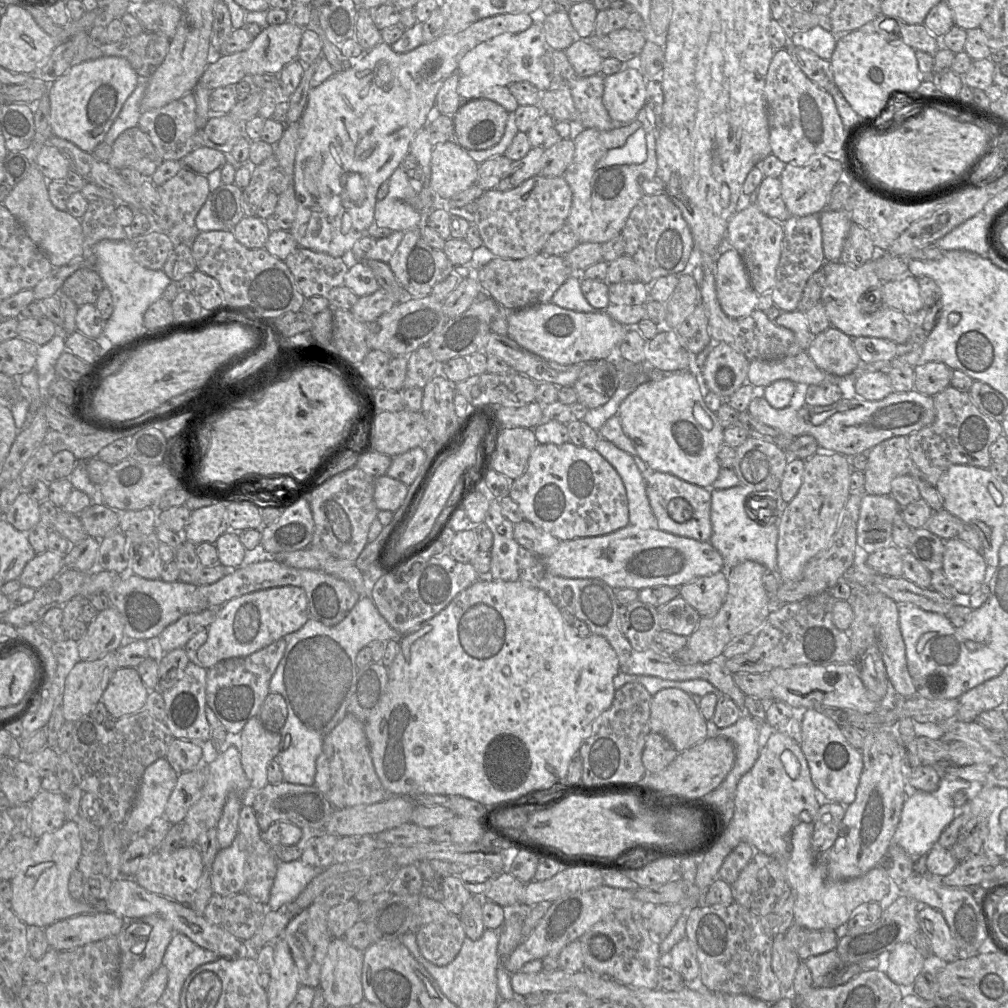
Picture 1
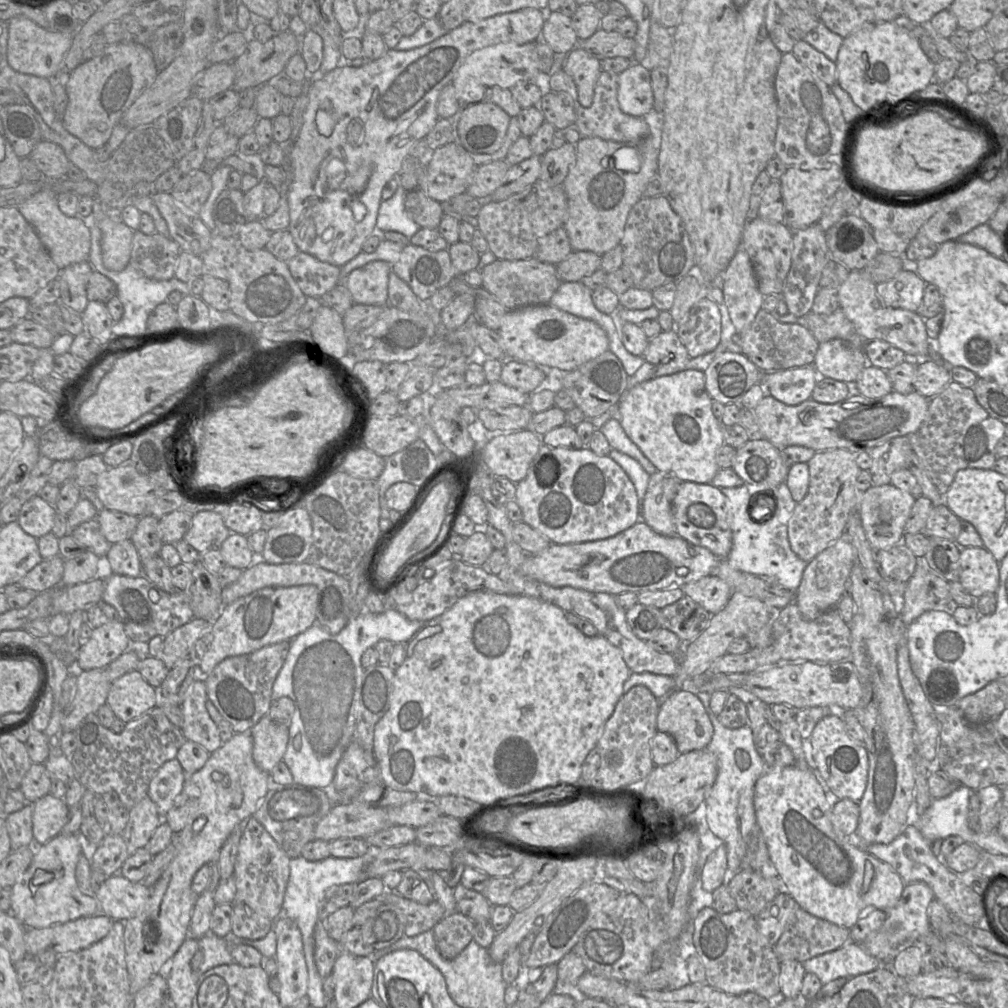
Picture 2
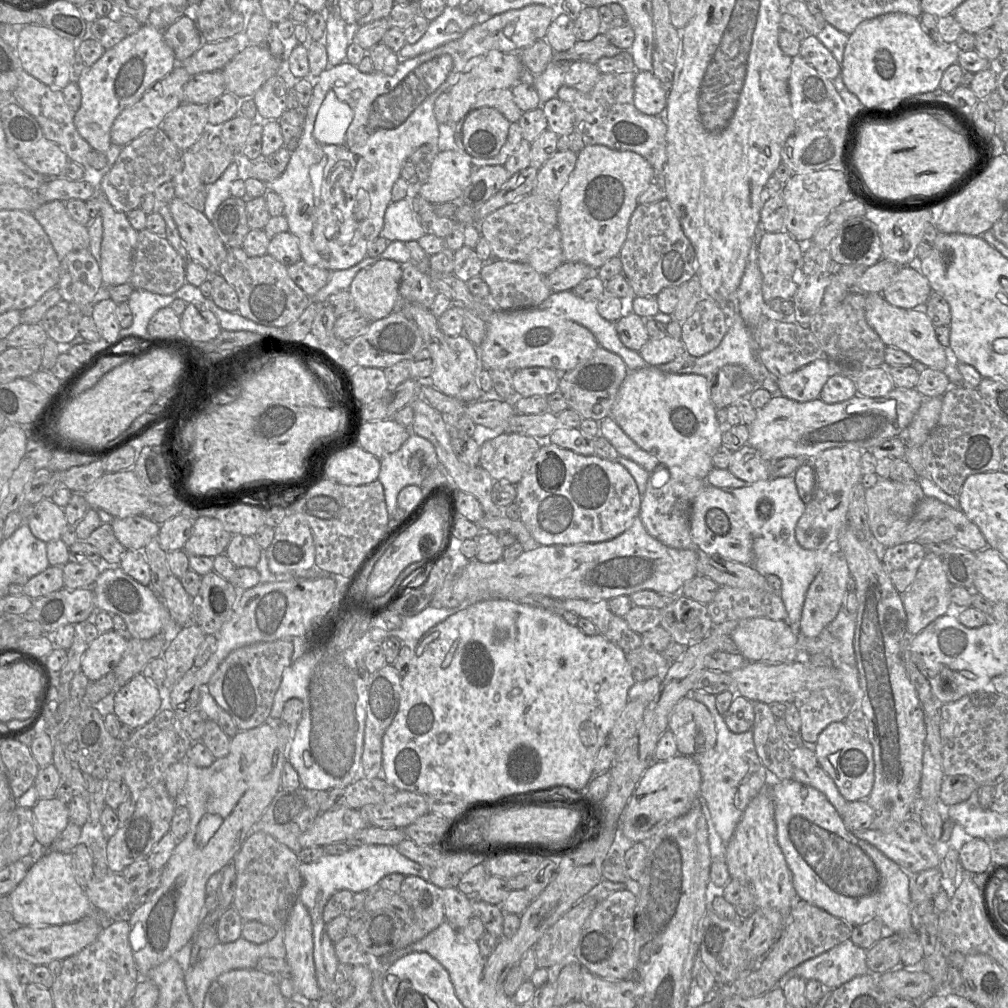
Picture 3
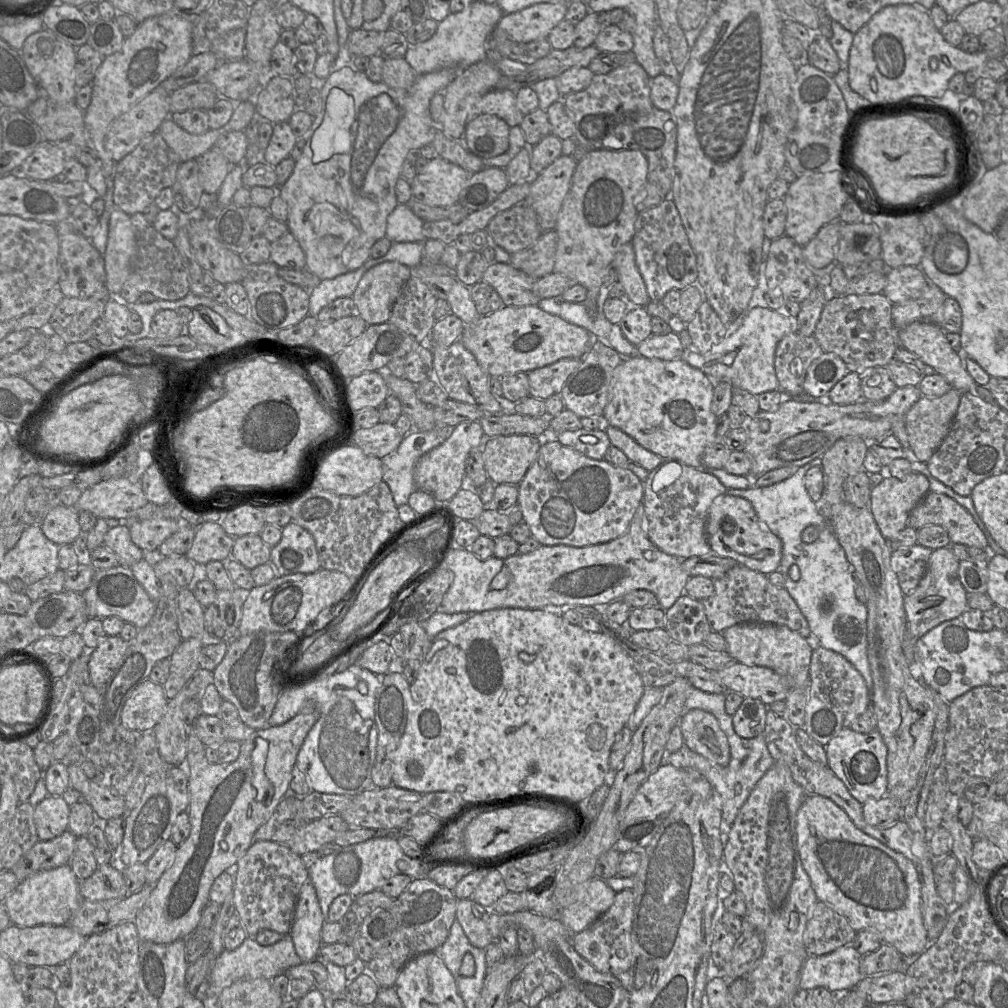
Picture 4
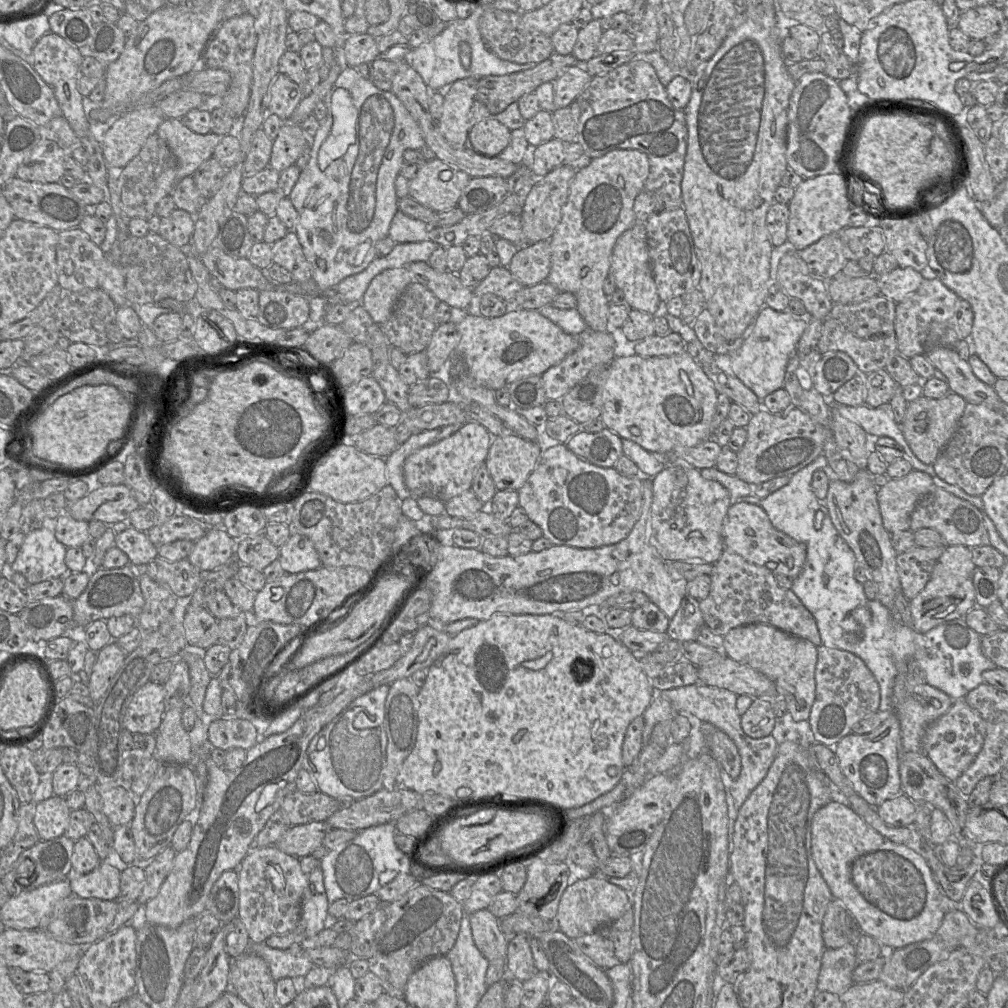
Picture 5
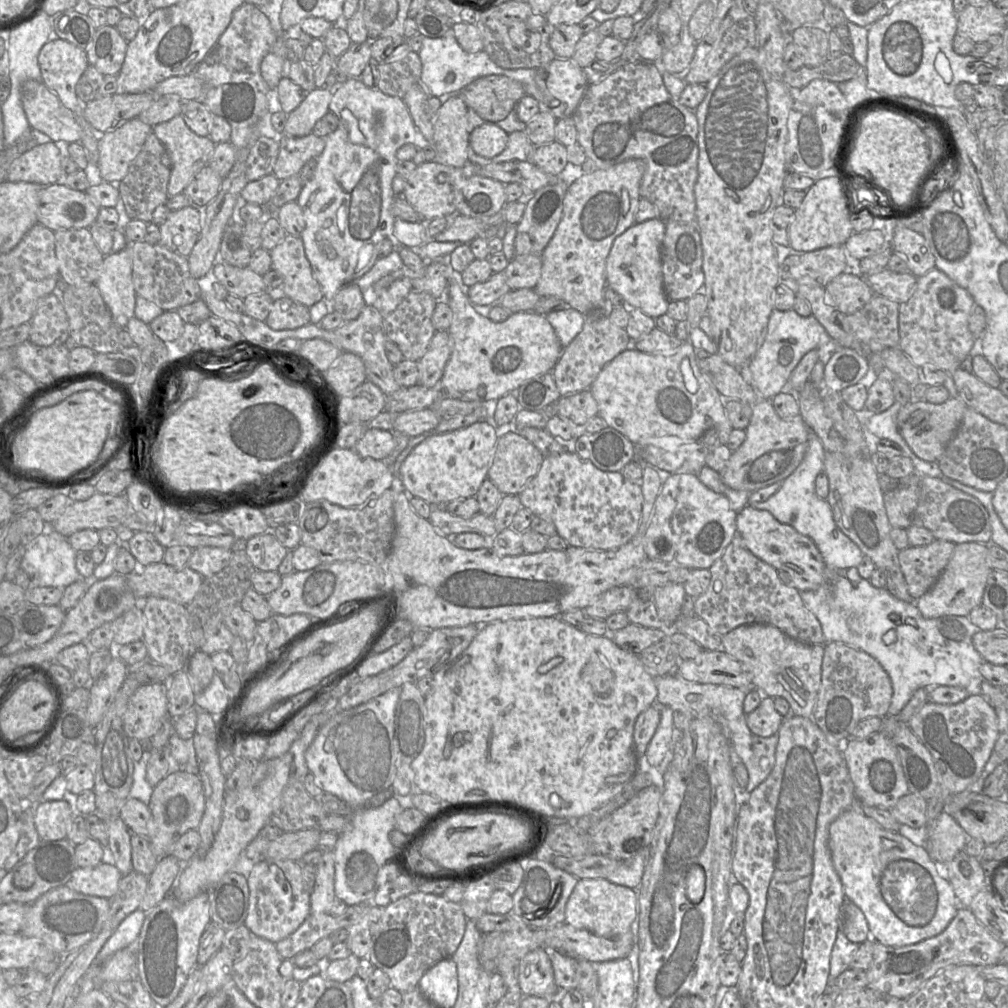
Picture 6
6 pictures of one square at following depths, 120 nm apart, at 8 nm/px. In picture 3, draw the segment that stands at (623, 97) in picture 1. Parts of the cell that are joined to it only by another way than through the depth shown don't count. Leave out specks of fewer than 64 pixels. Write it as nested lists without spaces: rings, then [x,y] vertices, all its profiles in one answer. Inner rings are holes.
[[[636,72],[634,104],[640,112],[649,116],[659,115],[666,108],[667,97],[667,90],[652,72]]]

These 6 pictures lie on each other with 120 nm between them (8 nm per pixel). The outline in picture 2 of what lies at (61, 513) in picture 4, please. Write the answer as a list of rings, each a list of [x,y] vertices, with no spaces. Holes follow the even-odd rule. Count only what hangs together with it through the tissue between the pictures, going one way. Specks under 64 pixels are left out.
[[[37,495],[23,504],[17,522],[26,533],[38,539],[52,532],[56,513],[54,506]]]

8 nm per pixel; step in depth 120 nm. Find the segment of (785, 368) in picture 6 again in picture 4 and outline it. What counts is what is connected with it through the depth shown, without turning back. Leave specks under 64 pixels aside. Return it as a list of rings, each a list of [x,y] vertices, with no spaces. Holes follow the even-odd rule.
[[[769,307],[751,309],[742,325],[732,335],[716,345],[706,354],[685,350],[682,359],[690,366],[701,370],[714,381],[727,381],[732,386],[758,396],[761,393],[779,389],[774,360],[779,341],[786,335],[797,332],[797,317],[776,312]]]

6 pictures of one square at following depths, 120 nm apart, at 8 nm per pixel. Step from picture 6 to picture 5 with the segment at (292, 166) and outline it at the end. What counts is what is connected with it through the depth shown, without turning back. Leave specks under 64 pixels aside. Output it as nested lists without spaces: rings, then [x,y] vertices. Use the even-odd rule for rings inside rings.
[[[283,121],[279,133],[273,141],[269,166],[282,172],[295,165],[307,144],[312,144],[309,137],[300,127],[300,123]]]

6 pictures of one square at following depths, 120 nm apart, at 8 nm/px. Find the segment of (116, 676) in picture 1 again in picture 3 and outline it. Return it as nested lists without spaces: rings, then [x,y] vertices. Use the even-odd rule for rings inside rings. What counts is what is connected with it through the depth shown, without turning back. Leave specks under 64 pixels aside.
[[[142,673],[114,692],[113,713],[123,725],[133,729],[150,722],[160,711],[158,687]]]

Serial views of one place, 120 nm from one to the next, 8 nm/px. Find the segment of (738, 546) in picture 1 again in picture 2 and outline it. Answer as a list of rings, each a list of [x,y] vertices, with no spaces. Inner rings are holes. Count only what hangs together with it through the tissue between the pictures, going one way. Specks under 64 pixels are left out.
[[[748,483],[719,489],[726,498],[727,522],[732,532],[732,548],[725,558],[727,563],[733,569],[757,576],[775,576],[780,586],[795,594],[808,562],[795,554],[788,540],[788,521],[797,502],[792,498],[787,484],[781,483],[772,494],[766,493],[765,487]],[[760,498],[769,501],[769,506],[761,506],[763,502],[759,501]]]

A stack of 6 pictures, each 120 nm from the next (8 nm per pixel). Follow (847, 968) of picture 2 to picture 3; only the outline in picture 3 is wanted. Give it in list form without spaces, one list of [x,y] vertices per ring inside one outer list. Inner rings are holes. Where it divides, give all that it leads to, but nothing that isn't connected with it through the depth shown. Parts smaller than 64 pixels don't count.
[[[848,939],[799,964],[785,978],[798,976],[806,981],[817,980],[827,988],[837,988],[855,977],[869,973],[866,953],[866,950]]]

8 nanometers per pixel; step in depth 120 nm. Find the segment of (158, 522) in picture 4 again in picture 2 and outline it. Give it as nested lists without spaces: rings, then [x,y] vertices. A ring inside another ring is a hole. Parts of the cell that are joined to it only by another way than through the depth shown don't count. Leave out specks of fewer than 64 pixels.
[[[106,508],[99,512],[96,517],[100,523],[103,535],[111,544],[131,540],[139,518]]]

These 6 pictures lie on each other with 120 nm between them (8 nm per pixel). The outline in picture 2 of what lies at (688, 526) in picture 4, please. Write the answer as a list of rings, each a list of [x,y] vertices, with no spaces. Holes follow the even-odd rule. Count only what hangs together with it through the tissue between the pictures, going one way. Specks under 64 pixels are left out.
[[[656,471],[649,477],[640,505],[640,520],[661,535],[676,535],[671,503],[680,484],[673,473]]]

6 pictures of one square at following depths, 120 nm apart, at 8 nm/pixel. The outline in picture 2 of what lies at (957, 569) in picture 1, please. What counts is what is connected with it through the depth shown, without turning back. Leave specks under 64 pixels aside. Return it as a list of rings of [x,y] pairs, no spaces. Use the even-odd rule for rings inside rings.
[[[962,548],[959,558],[959,582],[973,596],[996,593],[999,586],[999,562],[985,548]]]

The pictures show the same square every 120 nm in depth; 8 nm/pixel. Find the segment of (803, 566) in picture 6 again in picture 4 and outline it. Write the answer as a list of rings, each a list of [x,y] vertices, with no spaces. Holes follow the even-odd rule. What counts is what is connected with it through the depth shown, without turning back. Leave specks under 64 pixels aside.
[[[722,494],[711,503],[706,522],[706,537],[713,553],[731,558],[740,565],[769,575],[777,571],[782,557],[782,542],[761,524],[750,501]]]

